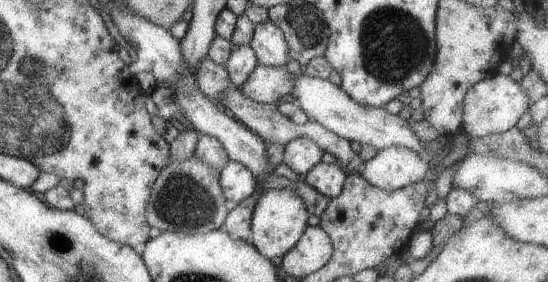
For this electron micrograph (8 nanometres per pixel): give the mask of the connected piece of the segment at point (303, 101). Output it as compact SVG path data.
M303 72L299 78L295 77L294 104L299 104L308 121L321 124L326 130L333 132L336 136L346 139L349 143L358 142L359 144L374 147L378 152L390 147L404 147L412 152L423 156L424 143L419 136L412 132L409 121L401 116L387 112L383 107L367 107L354 100L338 86L330 82L329 79L321 79L317 76L309 76Z

